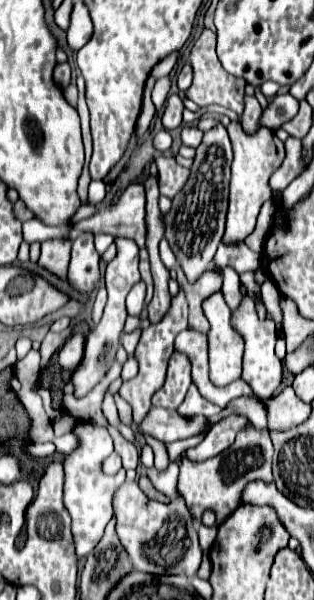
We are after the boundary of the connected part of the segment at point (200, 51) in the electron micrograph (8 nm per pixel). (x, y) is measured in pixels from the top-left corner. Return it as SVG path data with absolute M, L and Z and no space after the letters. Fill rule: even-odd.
M204 28L198 41L196 41L196 45L192 47L190 63L194 67L194 81L192 81L190 89L186 91L186 97L194 102L205 102L205 107L215 104L228 107L228 109L232 109L234 113L240 115L244 111L244 87L246 87L246 83L242 79L236 79L236 77L228 75L222 69L216 54L216 42L217 36L214 35L214 32Z

